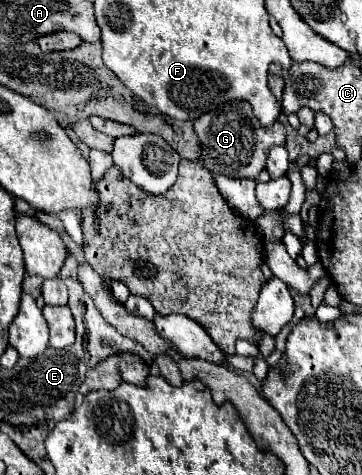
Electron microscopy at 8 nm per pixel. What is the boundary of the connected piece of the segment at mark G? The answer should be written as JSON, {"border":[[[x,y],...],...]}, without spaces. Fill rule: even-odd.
{"border":[[[238,100],[222,104],[216,112],[206,112],[194,120],[194,132],[200,140],[200,160],[212,174],[250,180],[256,180],[264,170],[270,146],[286,142],[286,130],[280,122],[276,122],[272,128],[262,128],[252,114],[252,106]]]}

